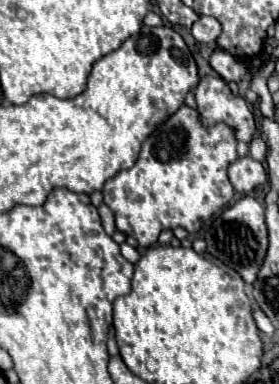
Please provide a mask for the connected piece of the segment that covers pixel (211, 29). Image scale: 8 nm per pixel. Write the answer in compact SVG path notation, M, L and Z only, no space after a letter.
M199 17L193 27L191 27L191 33L193 37L199 41L199 43L207 43L211 45L219 33L221 33L221 23L215 19L215 17Z

